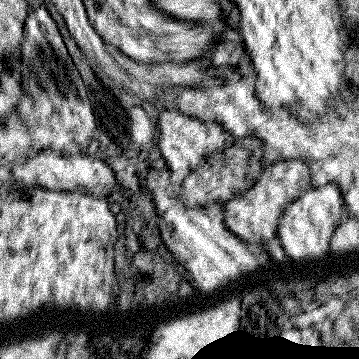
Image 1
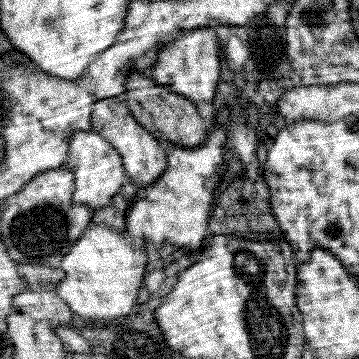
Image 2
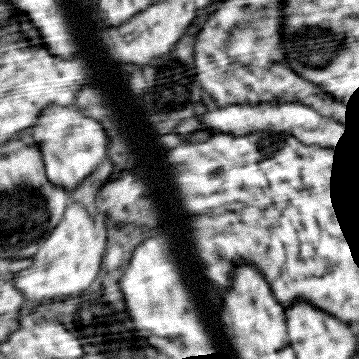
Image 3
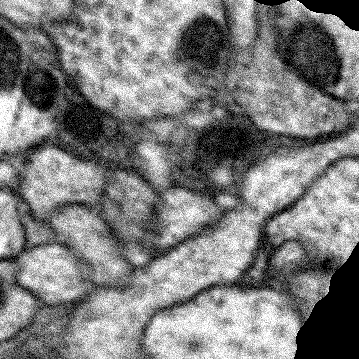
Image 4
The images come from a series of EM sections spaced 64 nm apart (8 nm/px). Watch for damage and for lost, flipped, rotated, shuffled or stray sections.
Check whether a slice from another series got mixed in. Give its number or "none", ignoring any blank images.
none

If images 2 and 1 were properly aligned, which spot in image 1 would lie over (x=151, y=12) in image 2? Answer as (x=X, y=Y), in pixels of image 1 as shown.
(x=230, y=93)

